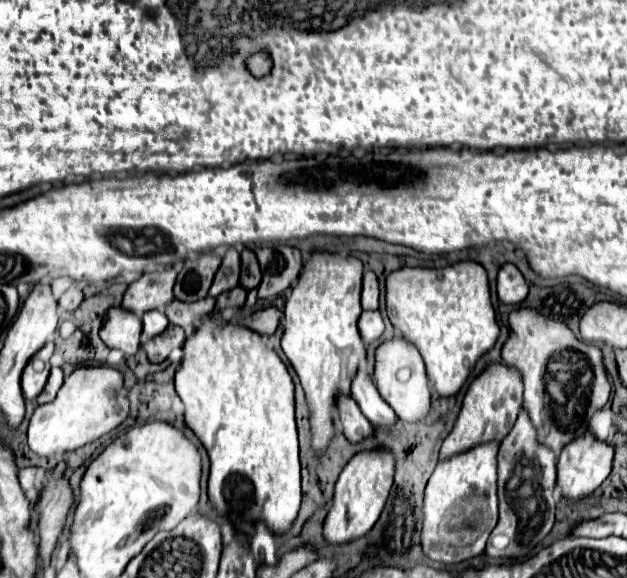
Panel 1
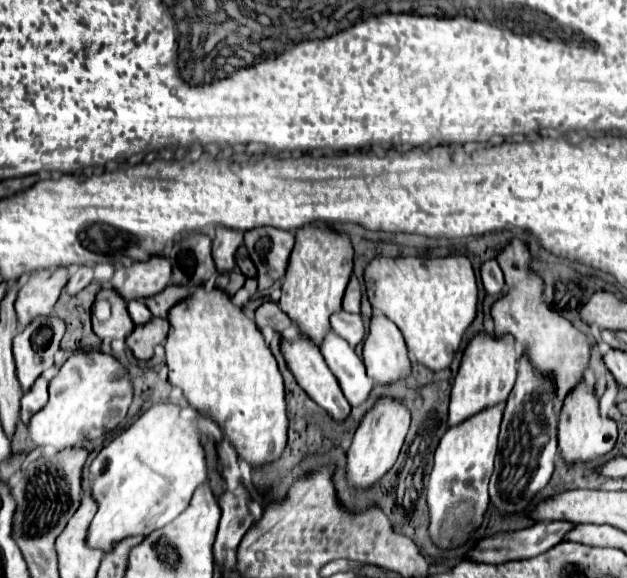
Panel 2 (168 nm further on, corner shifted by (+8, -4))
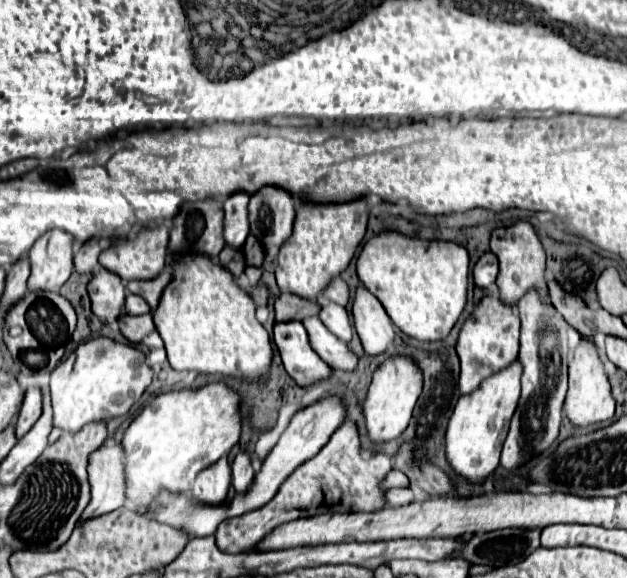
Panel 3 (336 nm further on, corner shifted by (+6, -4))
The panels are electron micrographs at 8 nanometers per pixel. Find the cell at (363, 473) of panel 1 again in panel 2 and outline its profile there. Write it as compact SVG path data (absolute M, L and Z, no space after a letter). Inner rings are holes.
M390 396L378 398L376 404L364 414L364 418L354 434L352 446L348 450L346 472L348 472L350 484L366 488L366 486L372 486L380 476L384 476L398 458L398 452L404 444L404 436L408 432L408 426L410 426L410 410L402 400L390 398Z

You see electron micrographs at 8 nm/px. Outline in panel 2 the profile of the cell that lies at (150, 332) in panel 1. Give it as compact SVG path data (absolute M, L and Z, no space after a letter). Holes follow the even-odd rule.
M136 300L128 302L128 312L130 312L130 318L132 318L134 324L146 324L146 322L150 322L150 318L152 318L152 314L150 314L150 310L144 306L144 302L136 302Z

